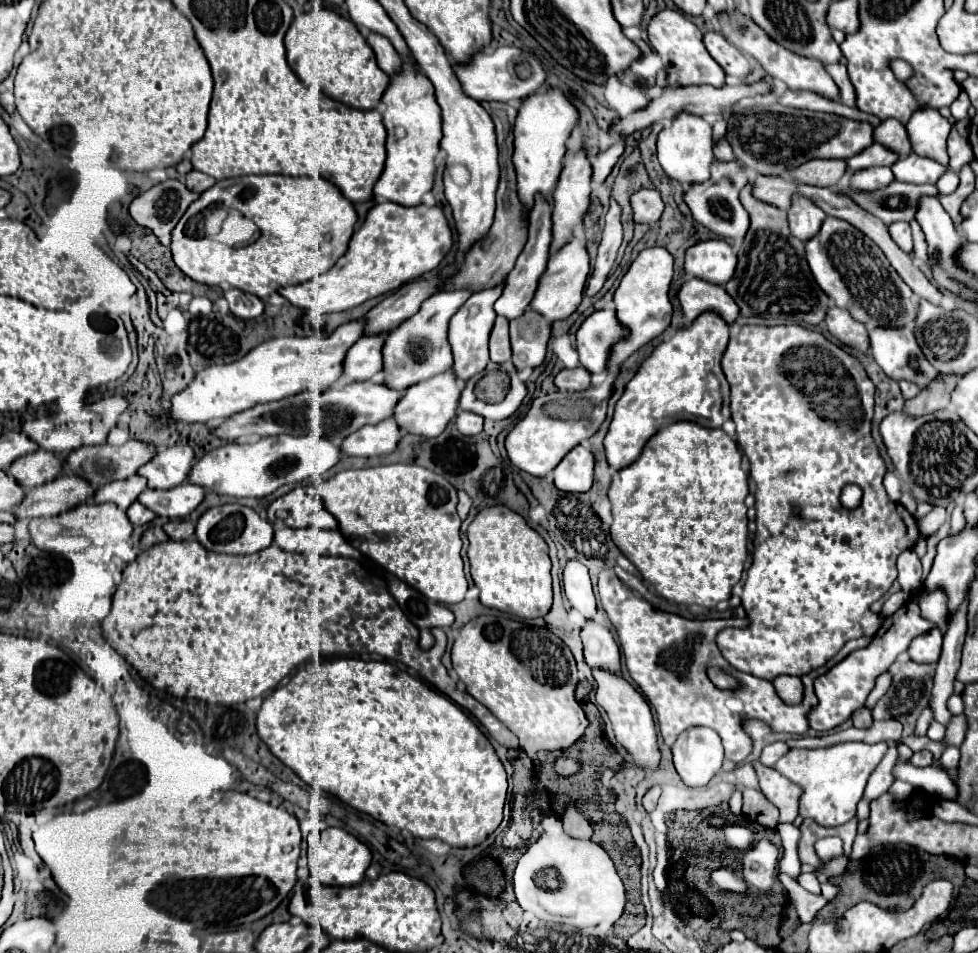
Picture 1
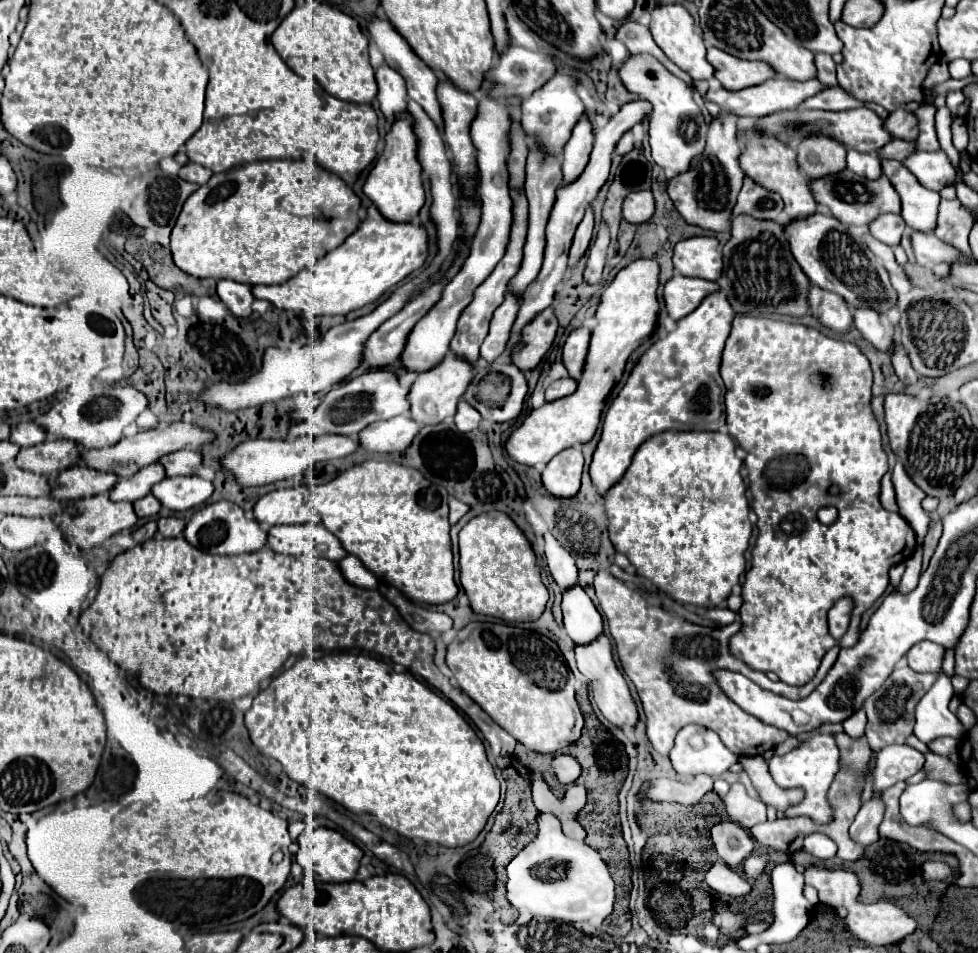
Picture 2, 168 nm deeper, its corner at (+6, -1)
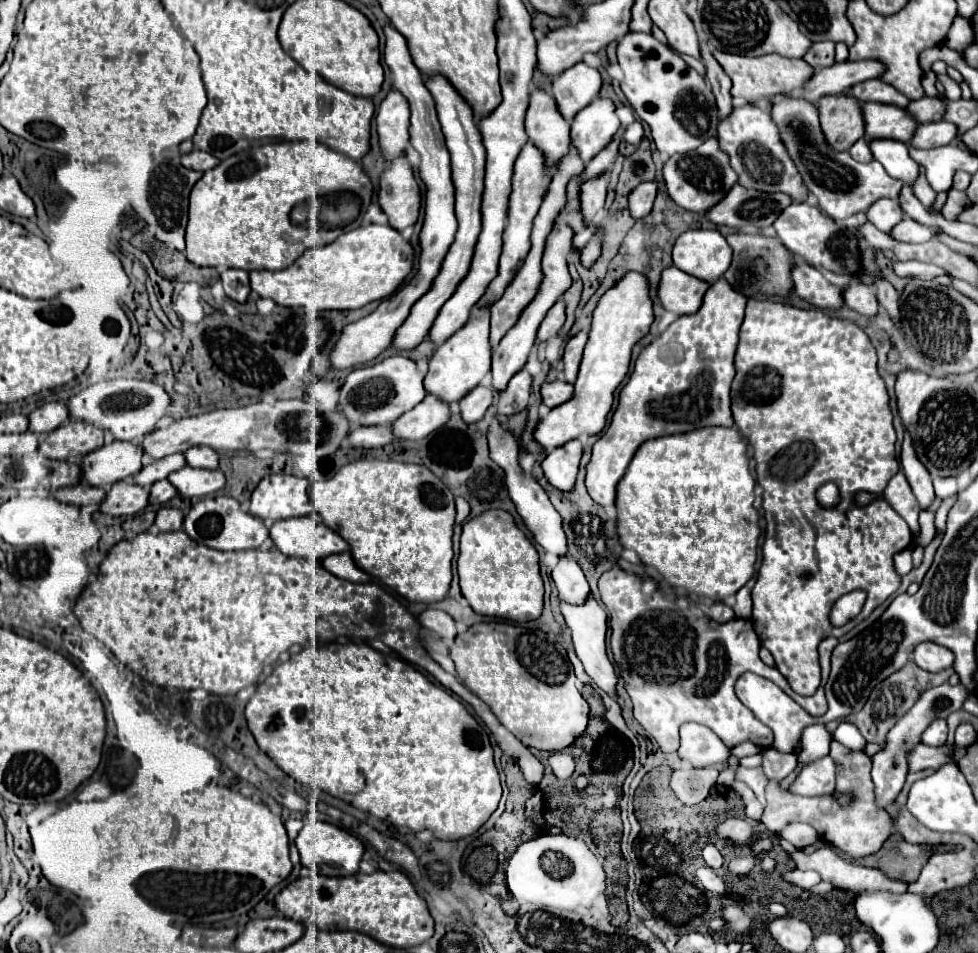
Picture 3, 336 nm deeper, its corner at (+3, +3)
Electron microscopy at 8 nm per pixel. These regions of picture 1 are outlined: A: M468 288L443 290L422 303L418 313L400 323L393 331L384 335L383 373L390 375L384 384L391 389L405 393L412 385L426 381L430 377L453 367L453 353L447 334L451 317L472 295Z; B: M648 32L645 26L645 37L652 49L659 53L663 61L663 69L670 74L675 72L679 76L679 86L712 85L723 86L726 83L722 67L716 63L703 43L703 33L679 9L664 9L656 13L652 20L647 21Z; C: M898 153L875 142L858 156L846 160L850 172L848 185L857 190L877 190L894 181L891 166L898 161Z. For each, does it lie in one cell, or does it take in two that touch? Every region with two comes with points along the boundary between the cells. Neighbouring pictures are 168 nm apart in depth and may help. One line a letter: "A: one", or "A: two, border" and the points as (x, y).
A: one
B: one
C: two, border (890, 167), (870, 165), (850, 172)

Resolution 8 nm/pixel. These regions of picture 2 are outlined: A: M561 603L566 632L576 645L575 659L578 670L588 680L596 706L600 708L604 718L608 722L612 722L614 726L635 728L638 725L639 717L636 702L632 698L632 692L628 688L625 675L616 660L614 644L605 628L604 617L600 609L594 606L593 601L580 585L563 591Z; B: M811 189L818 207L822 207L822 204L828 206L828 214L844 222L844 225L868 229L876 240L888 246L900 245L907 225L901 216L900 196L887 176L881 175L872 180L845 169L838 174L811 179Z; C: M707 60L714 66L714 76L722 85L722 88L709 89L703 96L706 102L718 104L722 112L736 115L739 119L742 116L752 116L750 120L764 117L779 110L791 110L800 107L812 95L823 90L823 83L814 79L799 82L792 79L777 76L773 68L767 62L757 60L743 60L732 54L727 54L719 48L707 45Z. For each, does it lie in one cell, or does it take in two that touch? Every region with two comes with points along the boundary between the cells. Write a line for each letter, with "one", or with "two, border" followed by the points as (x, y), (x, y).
A: two, border (606, 632), (603, 632), (594, 641), (586, 645), (576, 645)
B: two, border (900, 215), (891, 212), (882, 213), (867, 228)
C: two, border (775, 76), (759, 84), (741, 89), (734, 90), (722, 87)

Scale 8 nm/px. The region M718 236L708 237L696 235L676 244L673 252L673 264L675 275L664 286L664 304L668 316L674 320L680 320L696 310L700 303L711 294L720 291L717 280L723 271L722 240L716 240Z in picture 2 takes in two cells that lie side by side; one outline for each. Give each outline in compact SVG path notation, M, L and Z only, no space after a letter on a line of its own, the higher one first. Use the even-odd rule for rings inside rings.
M696 235L676 244L673 252L673 264L675 273L681 276L702 278L708 281L717 281L723 271L723 249L722 240L716 240L718 236L708 237Z
M675 273L664 286L664 304L668 316L680 320L696 310L711 294L720 291L717 281L686 277Z

